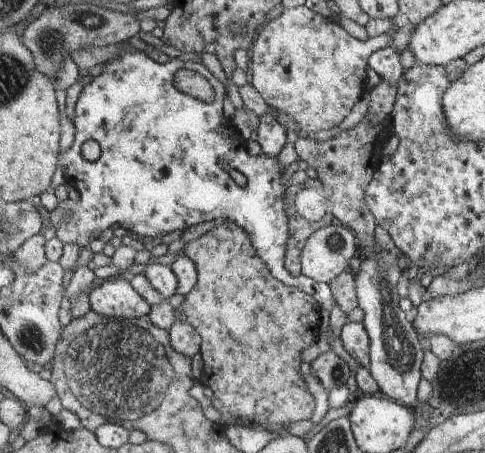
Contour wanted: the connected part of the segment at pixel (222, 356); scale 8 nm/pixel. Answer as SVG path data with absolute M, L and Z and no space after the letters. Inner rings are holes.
M225 220L197 240L188 242L184 245L183 251L184 255L191 257L197 265L199 280L184 301L175 309L176 320L190 322L202 336L203 342L201 343L200 353L204 361L204 367L201 383L212 389L214 393L212 404L216 410L222 413L222 419L225 419L227 428L240 425L262 430L268 429L280 436L288 435L289 433L286 431L288 423L302 423L302 419L310 419L314 415L314 411L318 411L318 399L314 399L314 391L310 391L310 387L306 386L306 375L302 375L303 351L306 351L306 348L313 343L318 343L320 332L322 332L321 314L323 309L318 303L318 299L300 288L290 287L283 281L278 281L278 278L270 273L271 269L266 265L266 262L257 254L249 232L232 220Z

